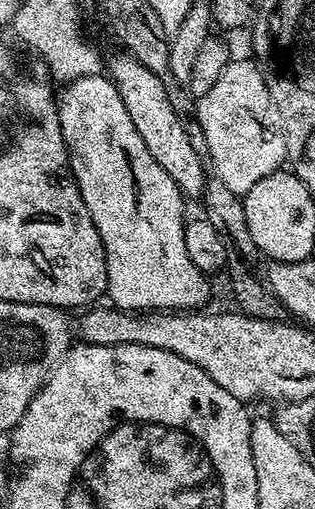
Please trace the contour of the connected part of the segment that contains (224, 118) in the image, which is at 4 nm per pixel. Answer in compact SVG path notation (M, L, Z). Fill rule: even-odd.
M234 59L223 70L219 82L215 82L215 86L211 86L211 90L207 90L207 94L203 94L195 104L195 118L203 126L209 147L207 156L208 159L213 159L216 179L221 180L227 190L238 194L249 192L255 182L278 171L284 165L281 163L286 163L287 160L285 128L281 124L279 110L267 90L260 67L252 59L249 60Z

